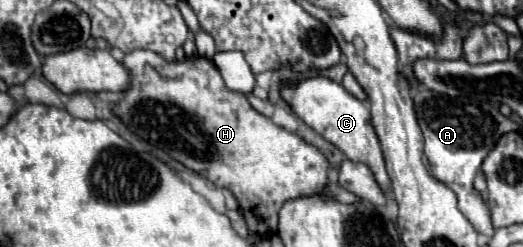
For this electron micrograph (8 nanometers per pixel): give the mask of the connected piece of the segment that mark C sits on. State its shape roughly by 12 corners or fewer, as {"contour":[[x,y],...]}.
{"contour":[[328,77],[284,81],[282,99],[388,191],[368,105]]}

